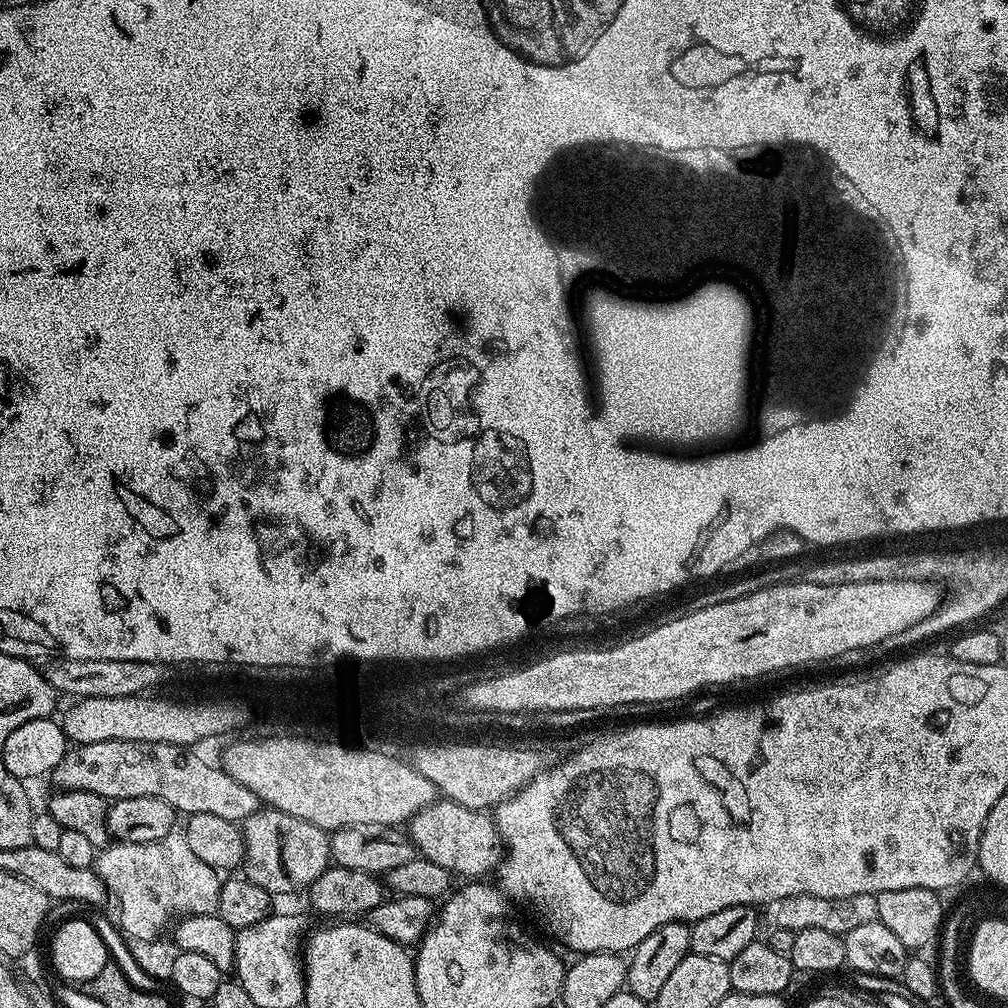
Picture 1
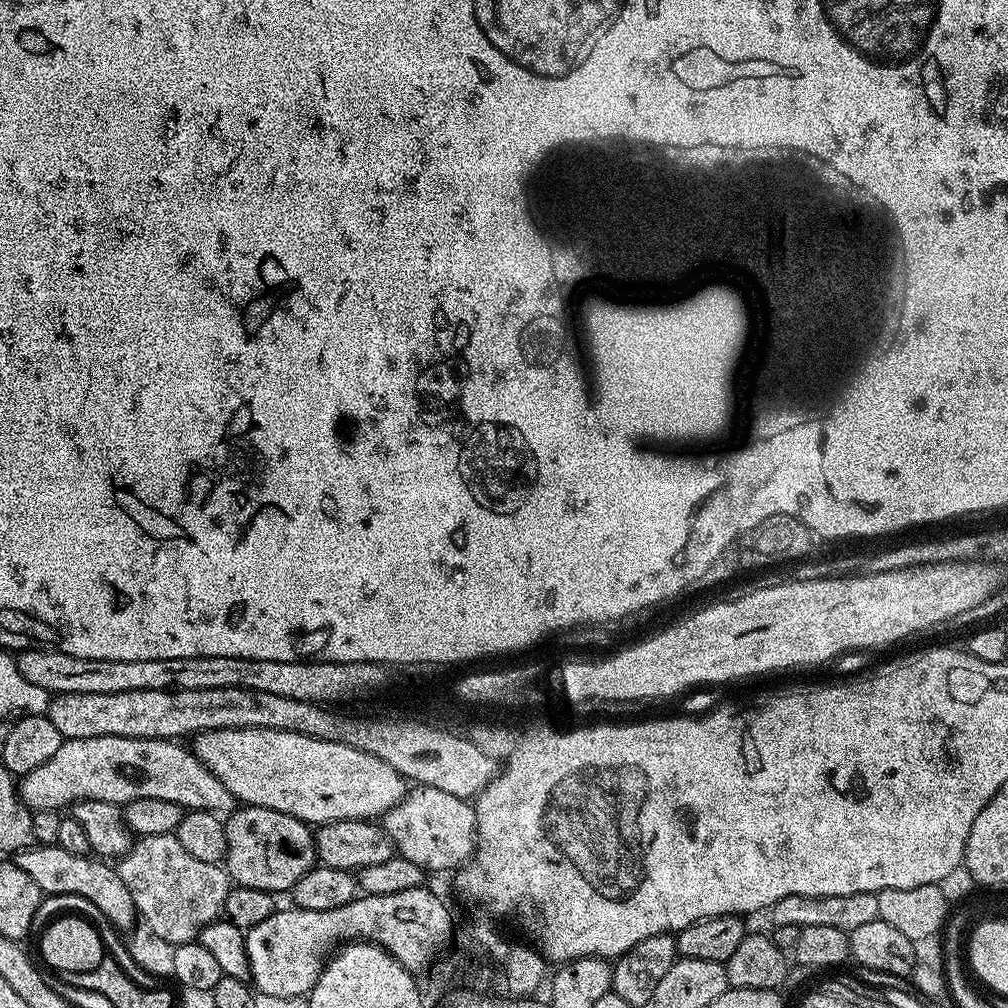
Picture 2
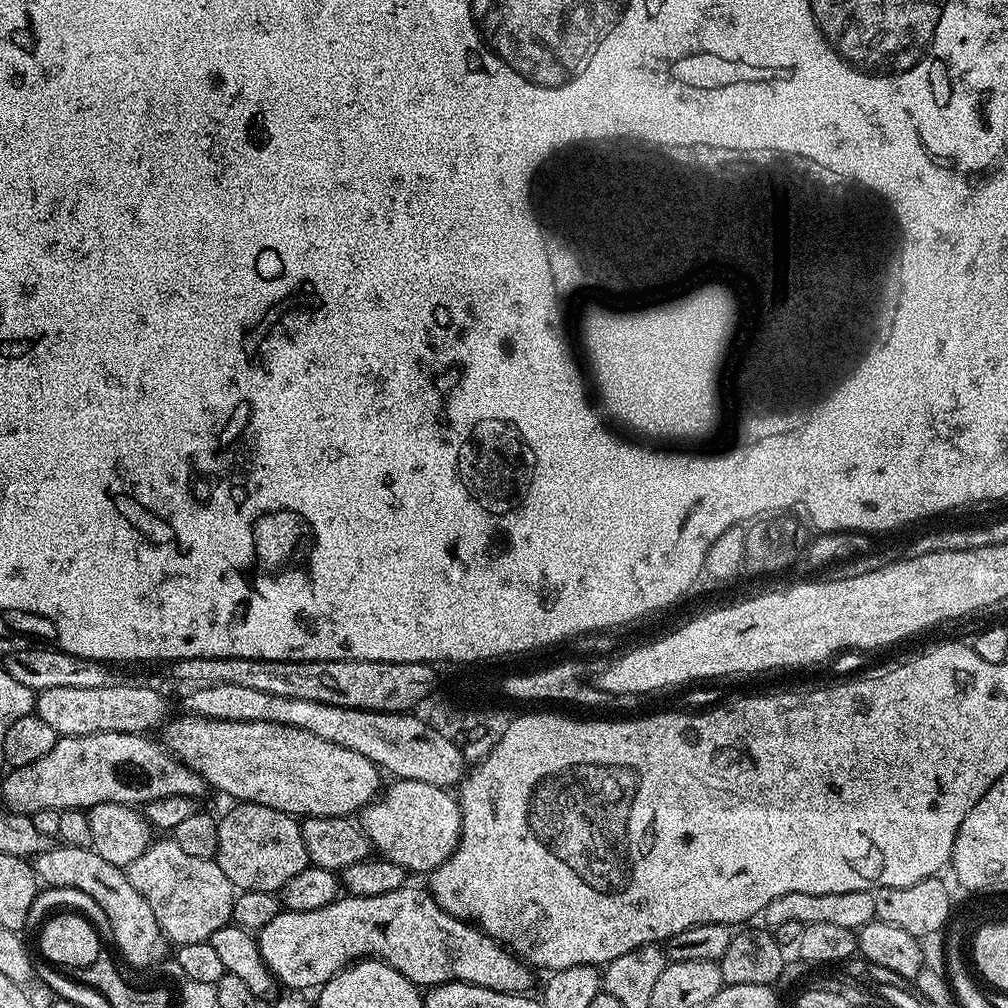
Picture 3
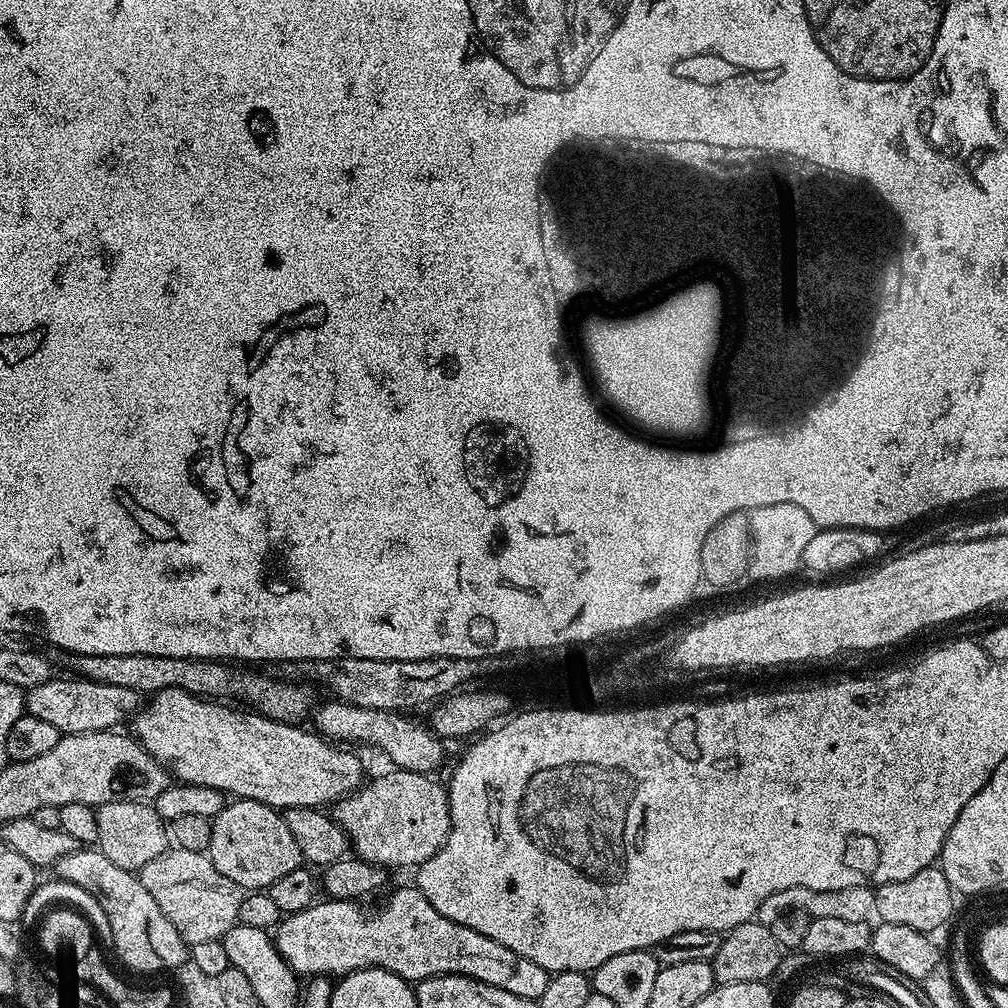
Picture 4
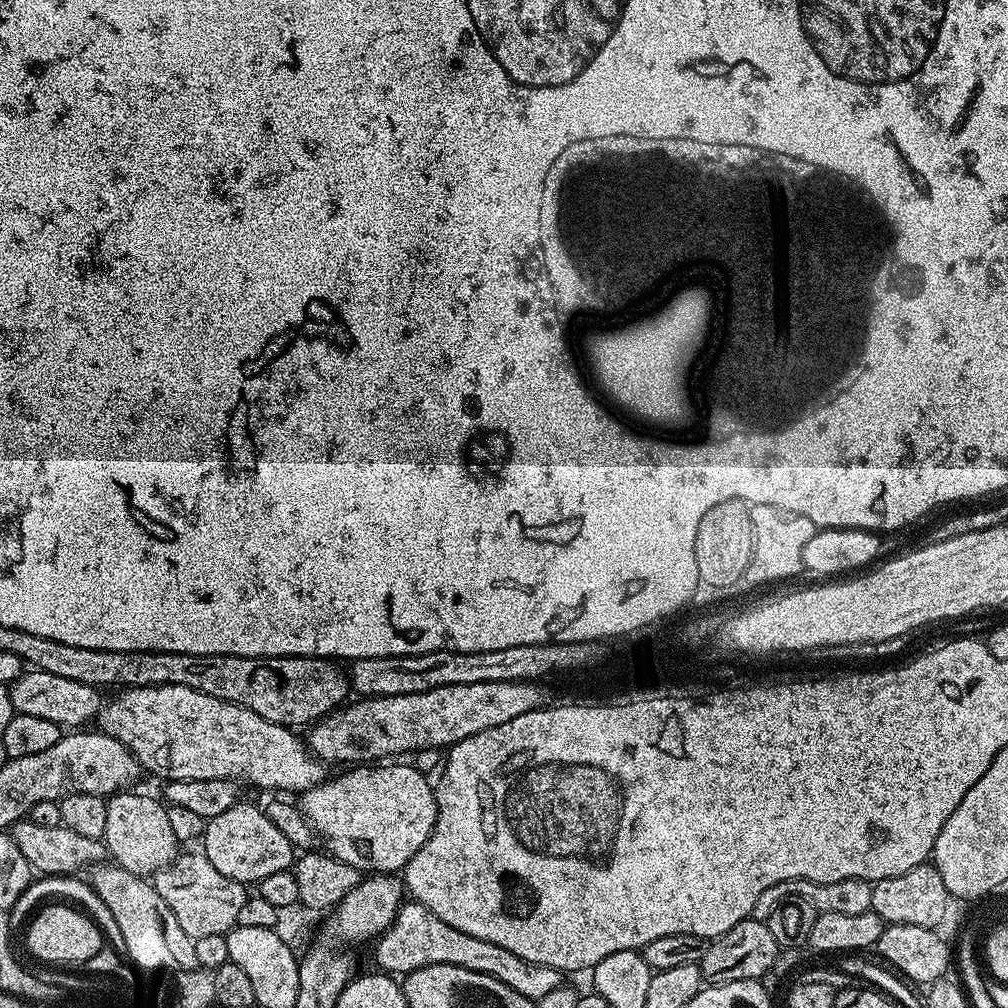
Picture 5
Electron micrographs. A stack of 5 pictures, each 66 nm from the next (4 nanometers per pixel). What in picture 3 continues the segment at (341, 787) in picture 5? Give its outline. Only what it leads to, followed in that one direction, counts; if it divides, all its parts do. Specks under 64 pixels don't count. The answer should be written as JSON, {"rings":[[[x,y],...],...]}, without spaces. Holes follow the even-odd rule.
{"rings":[[[393,779],[391,783],[359,813],[359,826],[383,859],[398,862],[409,873],[430,874],[451,858],[460,841],[459,799],[449,789],[430,786],[430,782]]]}

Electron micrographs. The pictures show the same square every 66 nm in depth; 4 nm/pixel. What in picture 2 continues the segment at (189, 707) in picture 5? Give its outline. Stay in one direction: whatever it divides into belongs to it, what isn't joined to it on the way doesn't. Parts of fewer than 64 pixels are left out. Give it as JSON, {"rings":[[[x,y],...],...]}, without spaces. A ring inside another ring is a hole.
{"rings":[[[239,728],[238,730],[210,730],[195,737],[196,757],[230,790],[233,798],[244,806],[269,808],[282,814],[290,814],[309,826],[319,826],[339,820],[372,820],[383,817],[406,795],[406,781],[386,766],[382,758],[366,754],[354,746],[346,746],[329,740],[310,738],[306,734],[294,734],[286,730],[269,728]]]}

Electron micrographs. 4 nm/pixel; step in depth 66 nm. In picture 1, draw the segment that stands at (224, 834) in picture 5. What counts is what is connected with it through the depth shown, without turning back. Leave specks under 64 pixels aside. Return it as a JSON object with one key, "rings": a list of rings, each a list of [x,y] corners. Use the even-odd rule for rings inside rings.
{"rings":[[[271,806],[261,807],[242,821],[244,833],[244,879],[280,898],[287,892],[303,893],[330,866],[330,836],[325,829],[294,818]]]}

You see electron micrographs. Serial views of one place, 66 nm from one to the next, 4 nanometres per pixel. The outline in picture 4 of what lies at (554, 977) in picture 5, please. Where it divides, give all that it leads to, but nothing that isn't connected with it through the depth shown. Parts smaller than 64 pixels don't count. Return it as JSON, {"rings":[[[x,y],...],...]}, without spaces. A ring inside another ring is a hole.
{"rings":[[[415,886],[398,889],[381,908],[363,908],[364,906],[354,900],[324,898],[311,904],[306,910],[285,915],[274,932],[276,951],[300,978],[343,978],[348,973],[363,968],[381,968],[398,974],[409,982],[419,982],[435,976],[465,976],[486,982],[486,986],[498,986],[498,990],[506,990],[509,994],[518,994],[518,998],[537,1002],[546,990],[550,974],[542,966],[538,966],[538,962],[530,962],[530,958],[514,954],[514,950],[502,946],[502,942],[494,942],[494,938],[486,938],[486,934],[470,930],[470,926],[450,922],[450,918],[438,914],[438,910],[434,910],[434,906],[426,902],[426,894],[422,894]]]}

